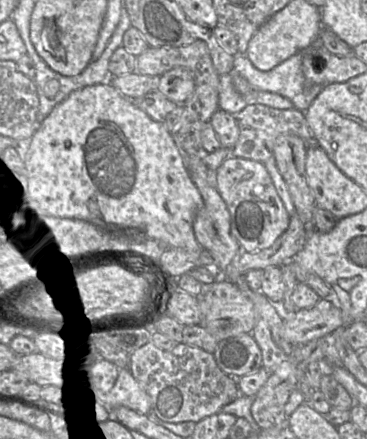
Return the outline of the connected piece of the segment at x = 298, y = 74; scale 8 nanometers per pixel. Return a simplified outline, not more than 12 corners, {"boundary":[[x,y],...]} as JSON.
{"boundary":[[304,51],[261,71],[246,54],[233,72],[305,112],[326,85],[308,81]]}

